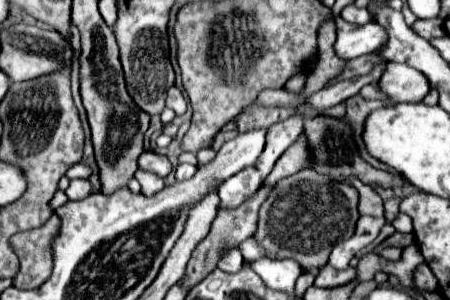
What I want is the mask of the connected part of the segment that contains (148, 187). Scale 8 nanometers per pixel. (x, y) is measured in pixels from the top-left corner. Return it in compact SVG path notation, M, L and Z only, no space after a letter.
M139 169L137 173L135 173L135 179L141 183L141 191L145 193L145 195L155 195L159 189L163 189L163 179L159 179L155 173L151 173L151 171L143 171L143 169Z

